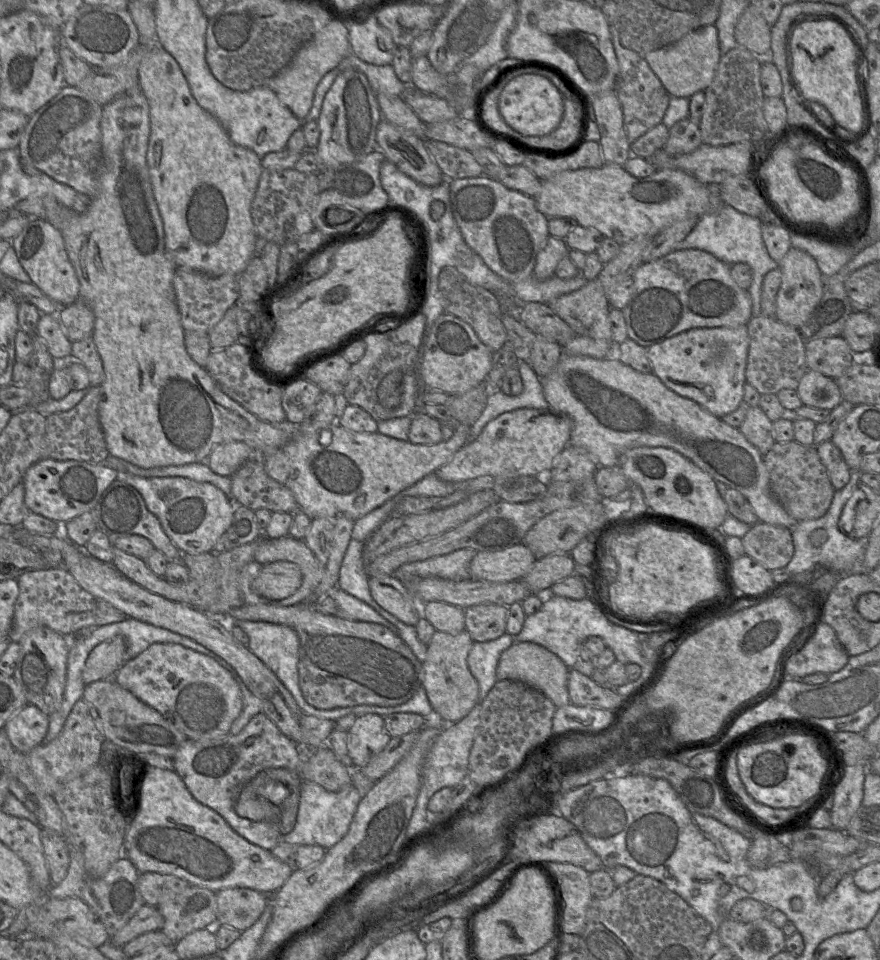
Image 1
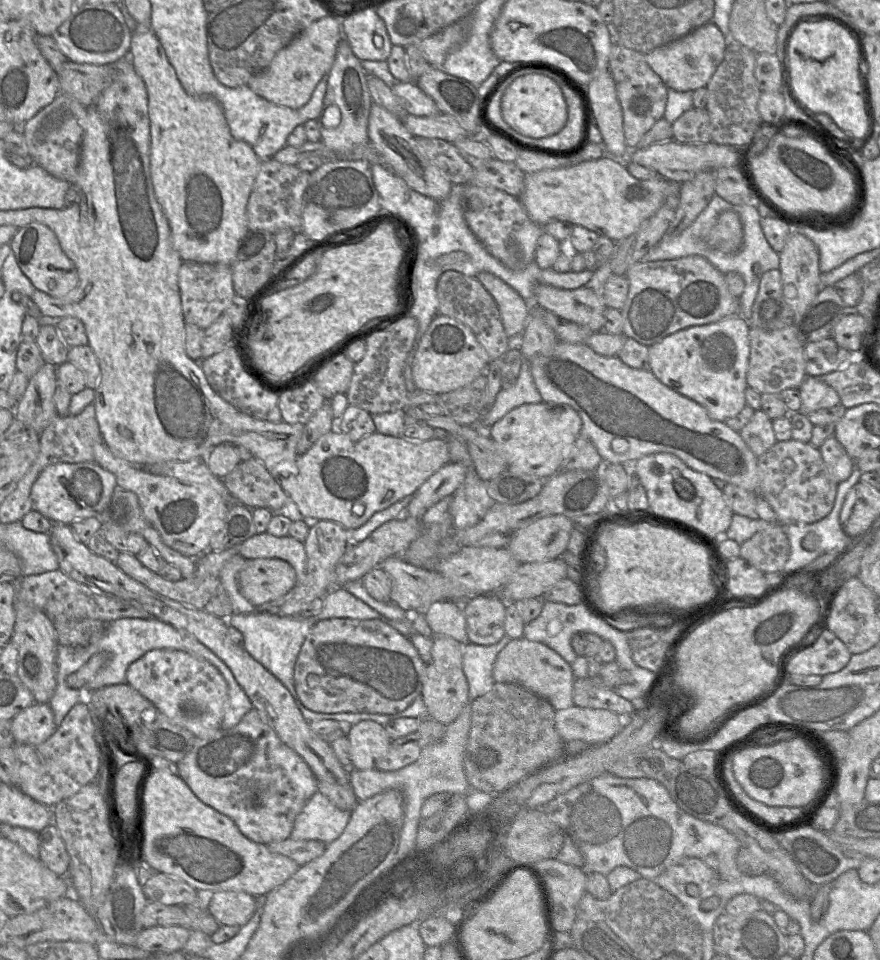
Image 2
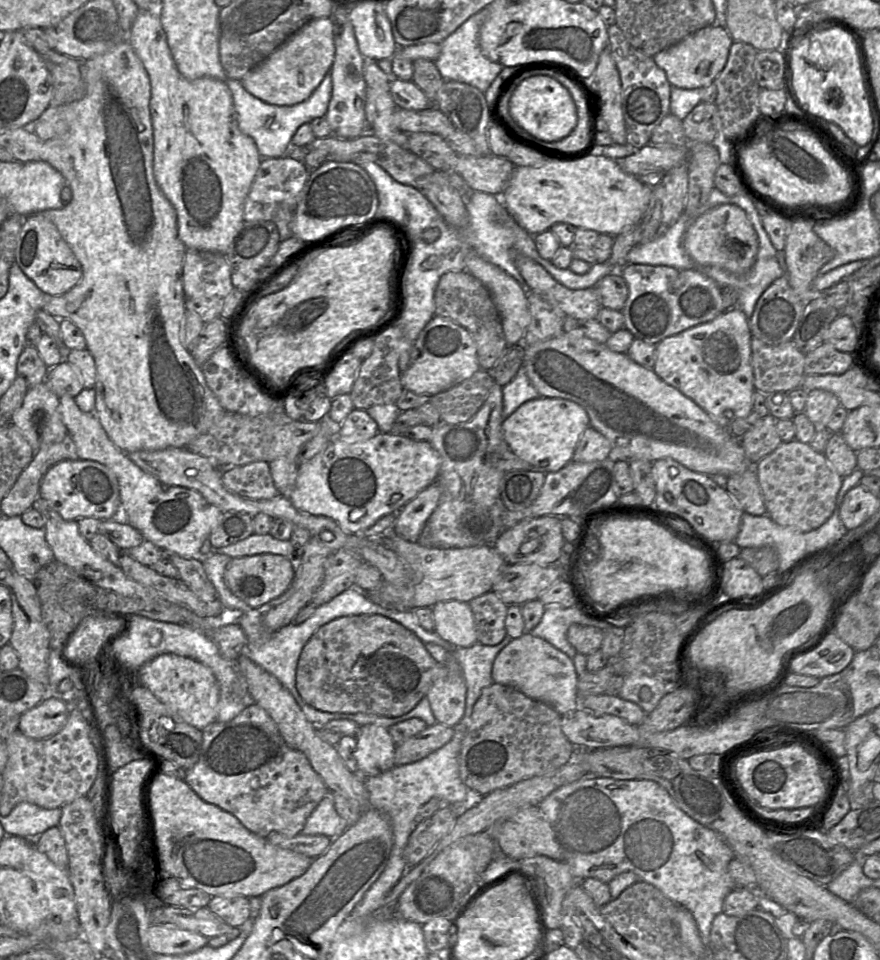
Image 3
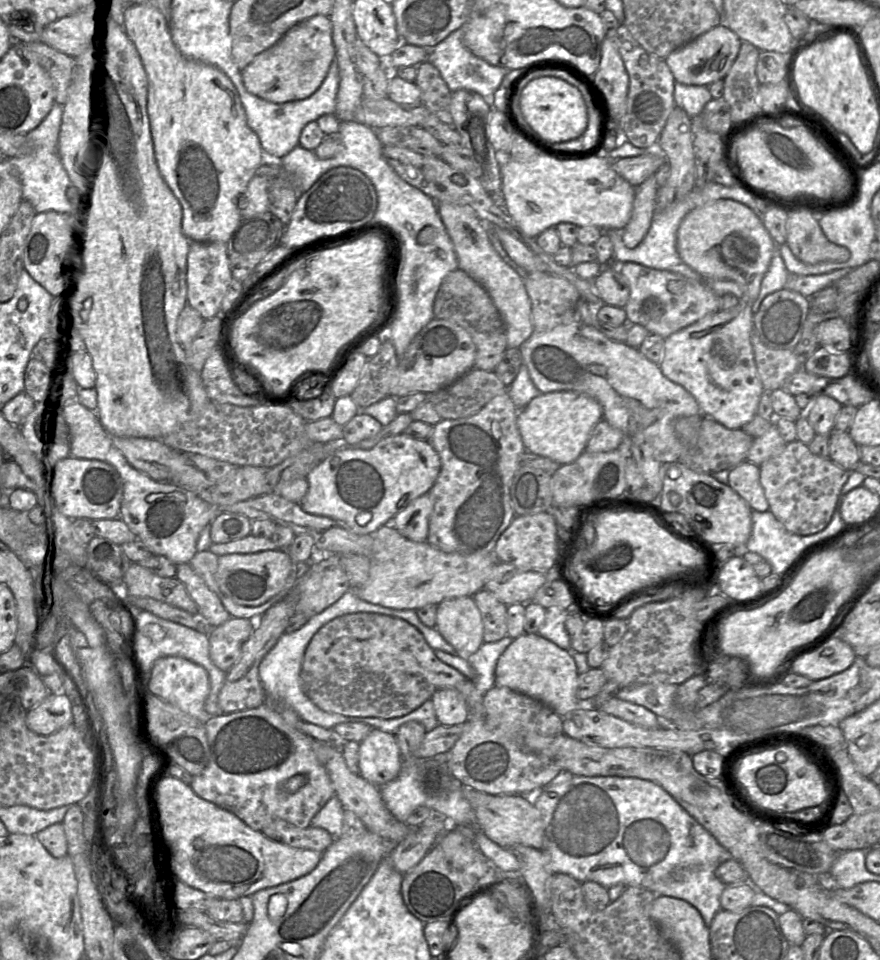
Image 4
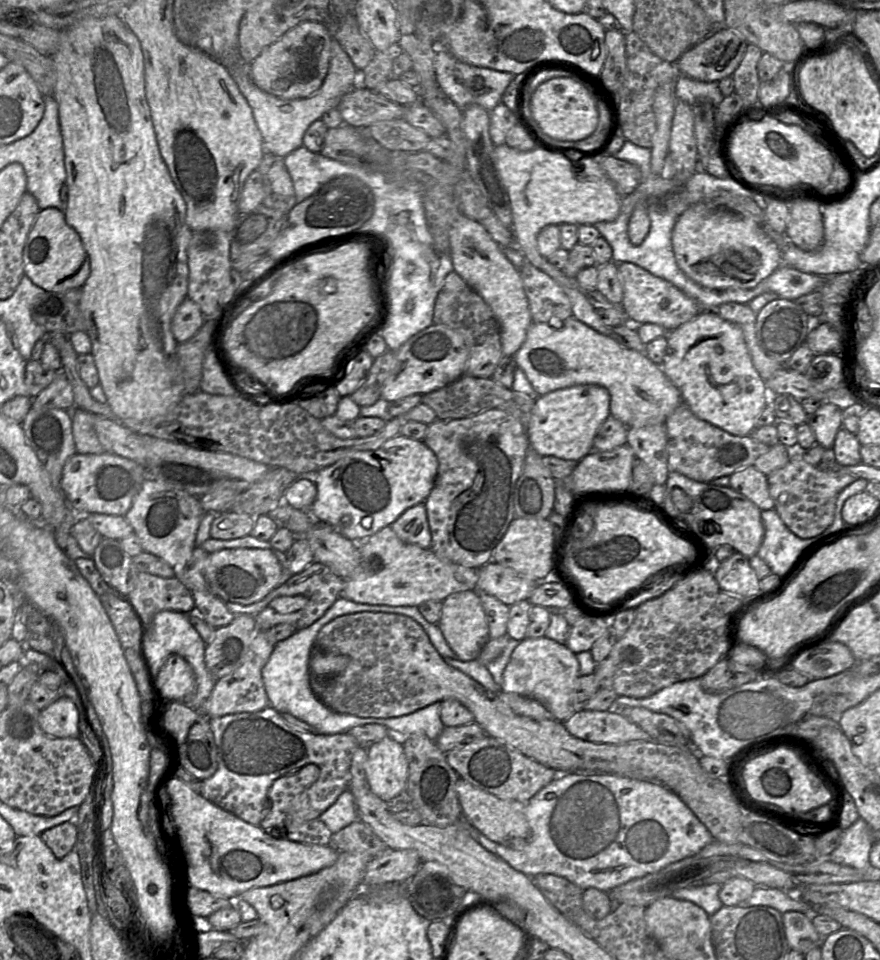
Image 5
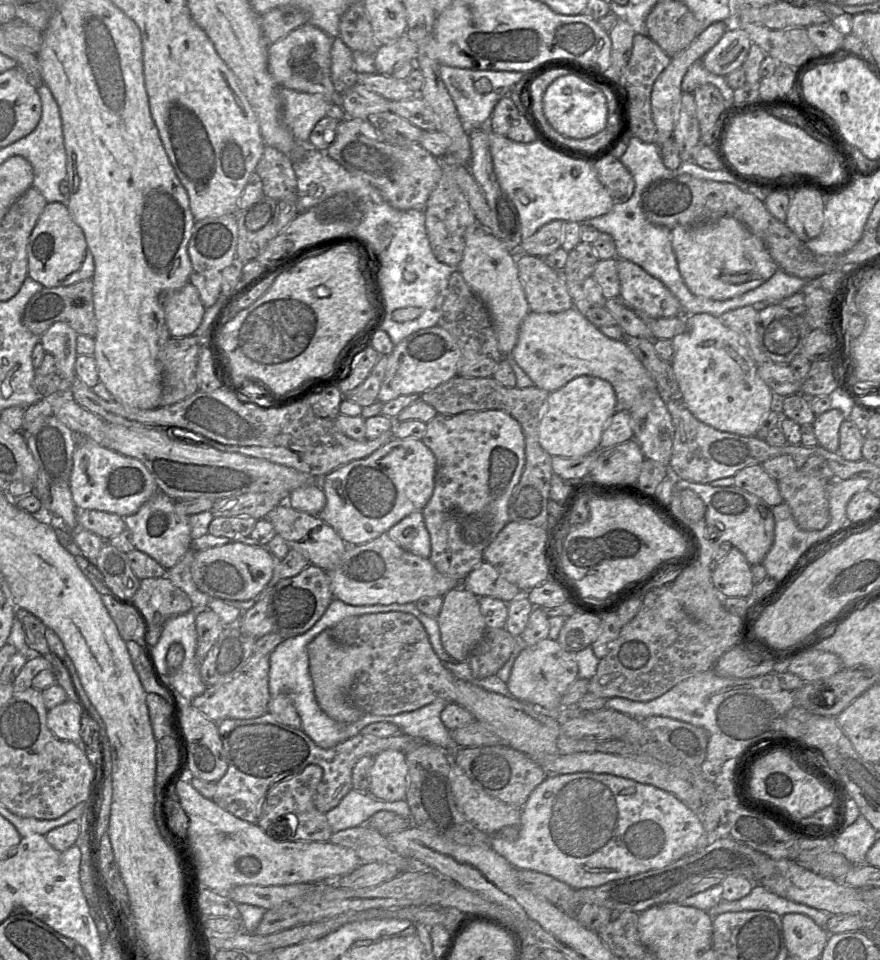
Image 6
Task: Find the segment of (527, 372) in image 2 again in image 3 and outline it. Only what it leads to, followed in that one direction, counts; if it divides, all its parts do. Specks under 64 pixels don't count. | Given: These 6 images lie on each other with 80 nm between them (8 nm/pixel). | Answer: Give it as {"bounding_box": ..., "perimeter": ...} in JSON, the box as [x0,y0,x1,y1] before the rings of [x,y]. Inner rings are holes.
{"bounding_box":[502,361,541,418],"perimeter":[[[524,361],[515,378],[509,384],[502,387],[502,393],[504,418],[510,416],[523,403],[541,397],[541,394],[528,378]]]}

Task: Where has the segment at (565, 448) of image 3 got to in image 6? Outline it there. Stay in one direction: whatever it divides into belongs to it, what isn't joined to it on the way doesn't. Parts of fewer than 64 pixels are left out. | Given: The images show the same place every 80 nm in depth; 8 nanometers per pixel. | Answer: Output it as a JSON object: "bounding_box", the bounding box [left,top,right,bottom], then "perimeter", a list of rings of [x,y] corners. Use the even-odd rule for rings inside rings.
{"bounding_box":[539,375,616,457],"perimeter":[[[589,375],[578,376],[549,394],[539,424],[539,443],[552,457],[587,455],[600,447],[602,433],[616,411],[616,394],[608,381]]]}

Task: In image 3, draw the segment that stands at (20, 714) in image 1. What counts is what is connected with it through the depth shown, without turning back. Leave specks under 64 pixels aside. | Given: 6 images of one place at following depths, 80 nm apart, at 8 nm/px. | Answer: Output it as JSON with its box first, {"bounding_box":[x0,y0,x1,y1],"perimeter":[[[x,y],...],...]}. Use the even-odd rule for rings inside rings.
{"bounding_box":[18,696,70,739],"perimeter":[[[46,696],[37,706],[20,716],[18,730],[32,739],[51,738],[63,729],[70,712],[68,703]]]}

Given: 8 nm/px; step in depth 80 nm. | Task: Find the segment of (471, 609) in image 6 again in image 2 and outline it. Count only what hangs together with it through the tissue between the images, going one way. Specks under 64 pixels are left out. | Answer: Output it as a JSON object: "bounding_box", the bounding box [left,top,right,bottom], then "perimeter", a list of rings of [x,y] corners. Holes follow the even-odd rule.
{"bounding_box":[425,600,468,644],"perimeter":[[[440,600],[432,603],[425,612],[433,635],[445,635],[465,644],[468,641],[463,605],[458,601]]]}

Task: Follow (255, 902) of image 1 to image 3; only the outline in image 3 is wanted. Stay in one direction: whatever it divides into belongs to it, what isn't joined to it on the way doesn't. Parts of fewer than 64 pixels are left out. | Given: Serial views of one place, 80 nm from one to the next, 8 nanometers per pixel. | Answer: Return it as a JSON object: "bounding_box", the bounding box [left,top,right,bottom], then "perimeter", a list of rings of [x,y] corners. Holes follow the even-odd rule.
{"bounding_box":[207,896,250,927],"perimeter":[[[213,896],[207,908],[232,927],[243,926],[250,917],[249,898],[244,896]]]}

